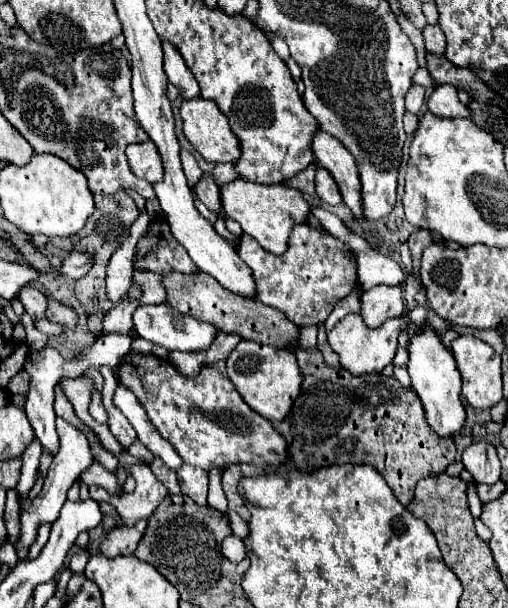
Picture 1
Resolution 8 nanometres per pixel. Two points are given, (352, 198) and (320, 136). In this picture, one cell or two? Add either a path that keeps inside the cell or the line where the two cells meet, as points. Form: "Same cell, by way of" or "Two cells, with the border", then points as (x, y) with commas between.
Same cell, by way of (345, 173)

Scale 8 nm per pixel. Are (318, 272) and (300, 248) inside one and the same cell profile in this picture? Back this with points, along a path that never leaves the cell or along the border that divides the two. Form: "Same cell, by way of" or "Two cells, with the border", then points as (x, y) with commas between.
Same cell, by way of (306, 263)

